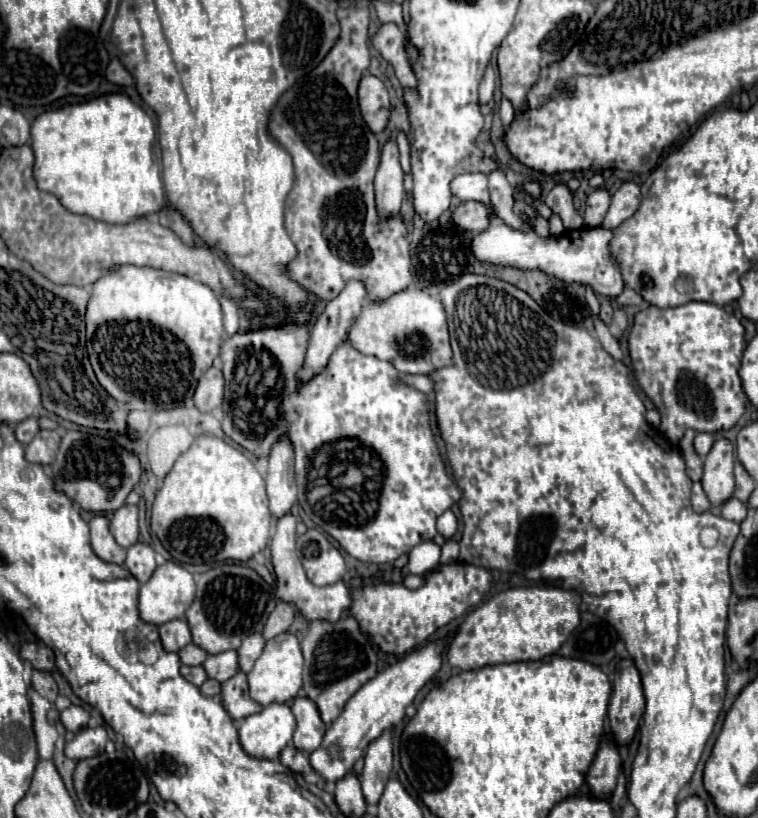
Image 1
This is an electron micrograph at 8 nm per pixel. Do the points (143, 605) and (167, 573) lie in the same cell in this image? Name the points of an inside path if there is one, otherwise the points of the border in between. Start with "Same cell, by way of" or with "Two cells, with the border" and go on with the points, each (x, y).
Same cell, by way of (160, 601), (160, 576)

